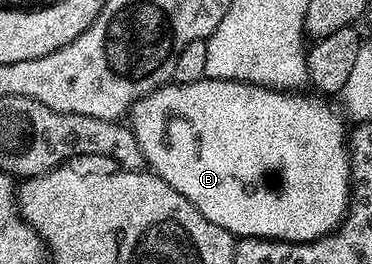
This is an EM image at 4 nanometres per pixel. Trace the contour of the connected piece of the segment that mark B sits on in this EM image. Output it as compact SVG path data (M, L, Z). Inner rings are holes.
M201 78L198 82L177 82L160 86L146 96L140 98L132 108L131 129L138 138L139 148L147 163L148 169L162 178L175 192L179 192L211 224L219 224L219 228L226 230L228 234L242 238L268 238L274 242L316 242L327 234L332 234L345 220L351 205L351 150L347 145L347 130L345 134L345 122L342 111L328 106L328 101L320 97L308 98L305 92L286 92L275 90L267 86L253 86L249 82L236 82L223 78Z

